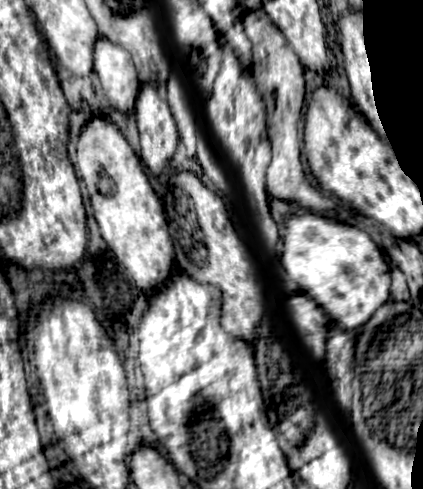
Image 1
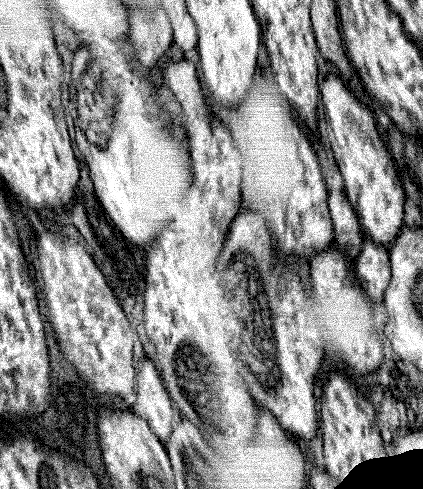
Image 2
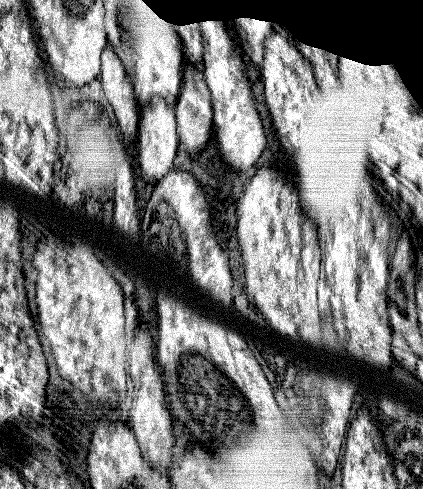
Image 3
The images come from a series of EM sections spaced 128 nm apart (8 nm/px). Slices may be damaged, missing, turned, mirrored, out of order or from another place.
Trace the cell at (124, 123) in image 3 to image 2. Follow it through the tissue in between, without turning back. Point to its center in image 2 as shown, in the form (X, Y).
(109, 12)

